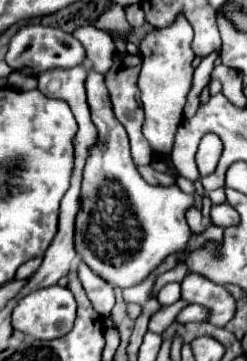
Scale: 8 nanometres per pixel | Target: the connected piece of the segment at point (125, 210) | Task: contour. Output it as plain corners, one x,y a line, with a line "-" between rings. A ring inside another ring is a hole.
90,69
86,93
92,121
100,129
100,141
84,167
82,203
76,217
76,253
96,275
114,287
126,289
142,283
168,255
186,249
192,237
186,211
194,207
194,197
178,185
154,187
140,177
130,157
126,129
112,111
104,75

